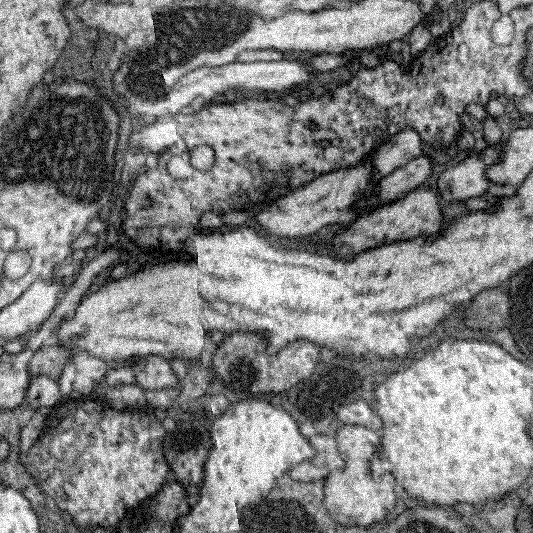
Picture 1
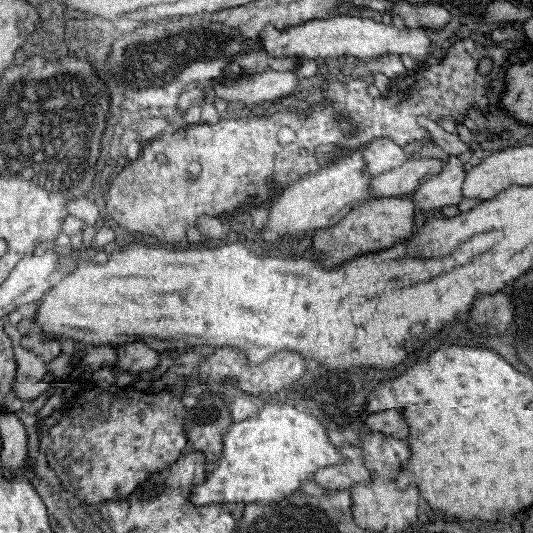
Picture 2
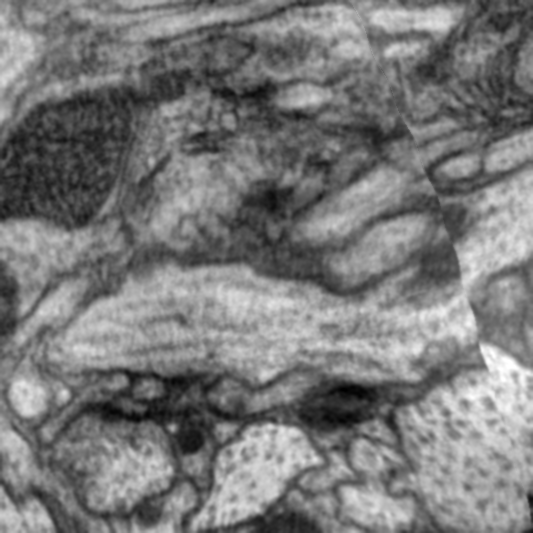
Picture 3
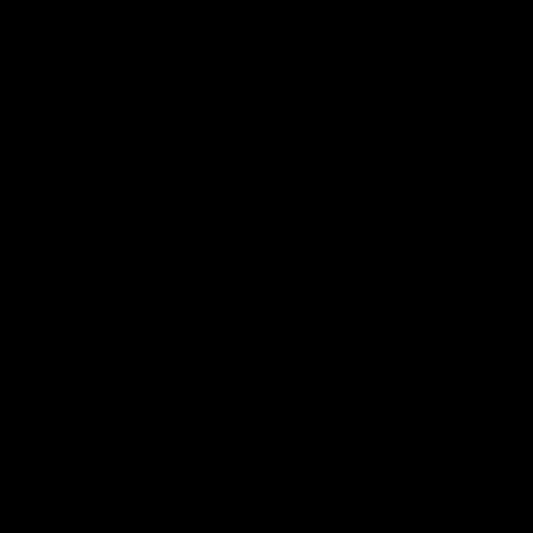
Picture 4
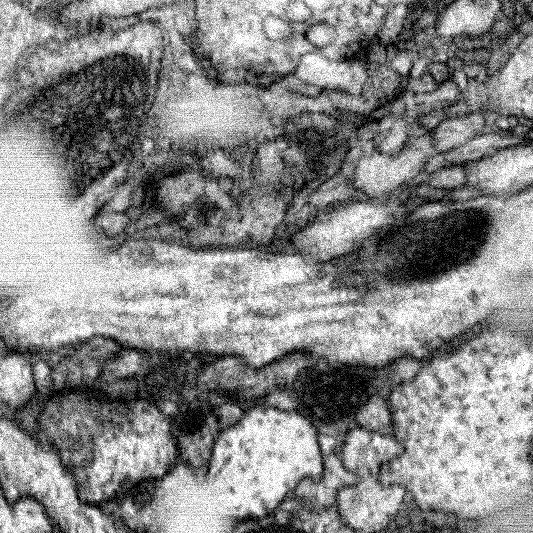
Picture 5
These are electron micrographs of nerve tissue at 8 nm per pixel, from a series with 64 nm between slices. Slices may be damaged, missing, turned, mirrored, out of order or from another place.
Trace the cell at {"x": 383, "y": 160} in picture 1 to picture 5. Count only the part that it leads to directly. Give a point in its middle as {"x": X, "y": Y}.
{"x": 454, "y": 132}

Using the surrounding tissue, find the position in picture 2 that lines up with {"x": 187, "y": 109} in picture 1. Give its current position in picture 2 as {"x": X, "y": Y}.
{"x": 179, "y": 126}

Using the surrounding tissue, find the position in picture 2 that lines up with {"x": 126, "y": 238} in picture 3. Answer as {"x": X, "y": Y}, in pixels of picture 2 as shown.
{"x": 110, "y": 216}

